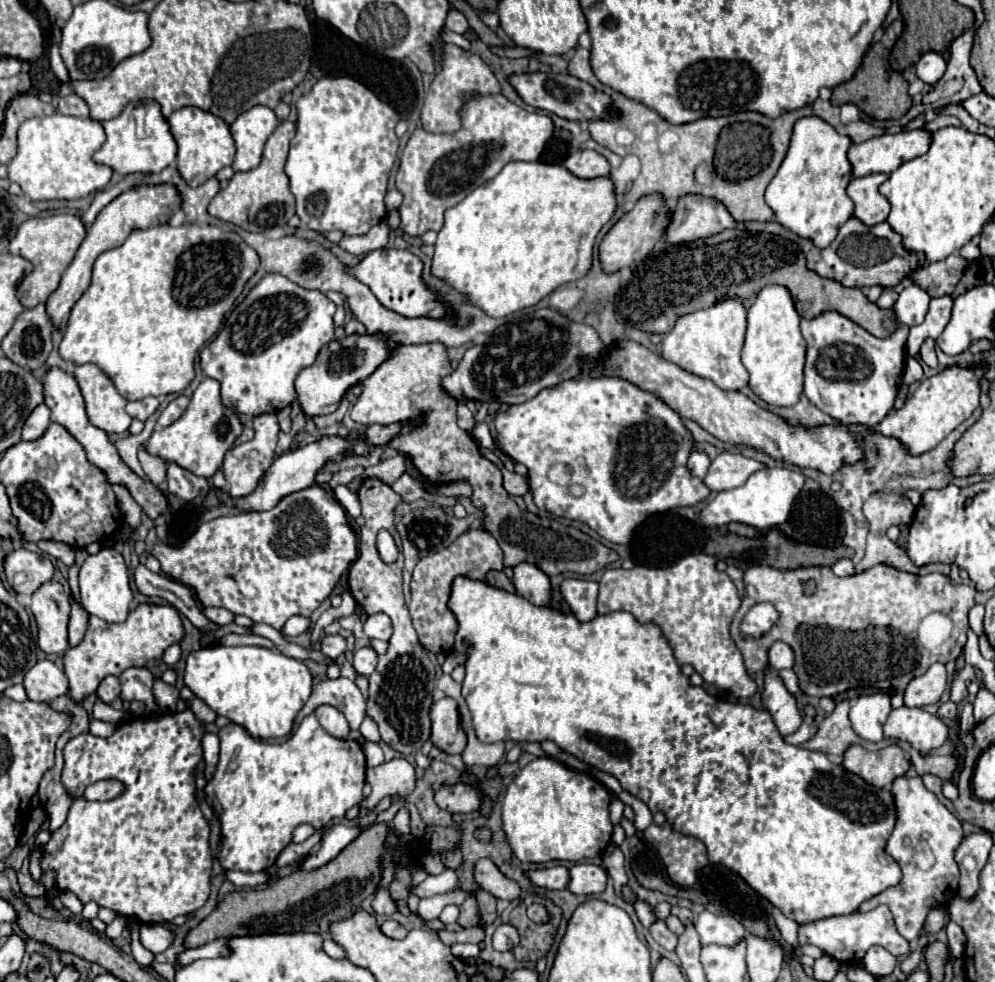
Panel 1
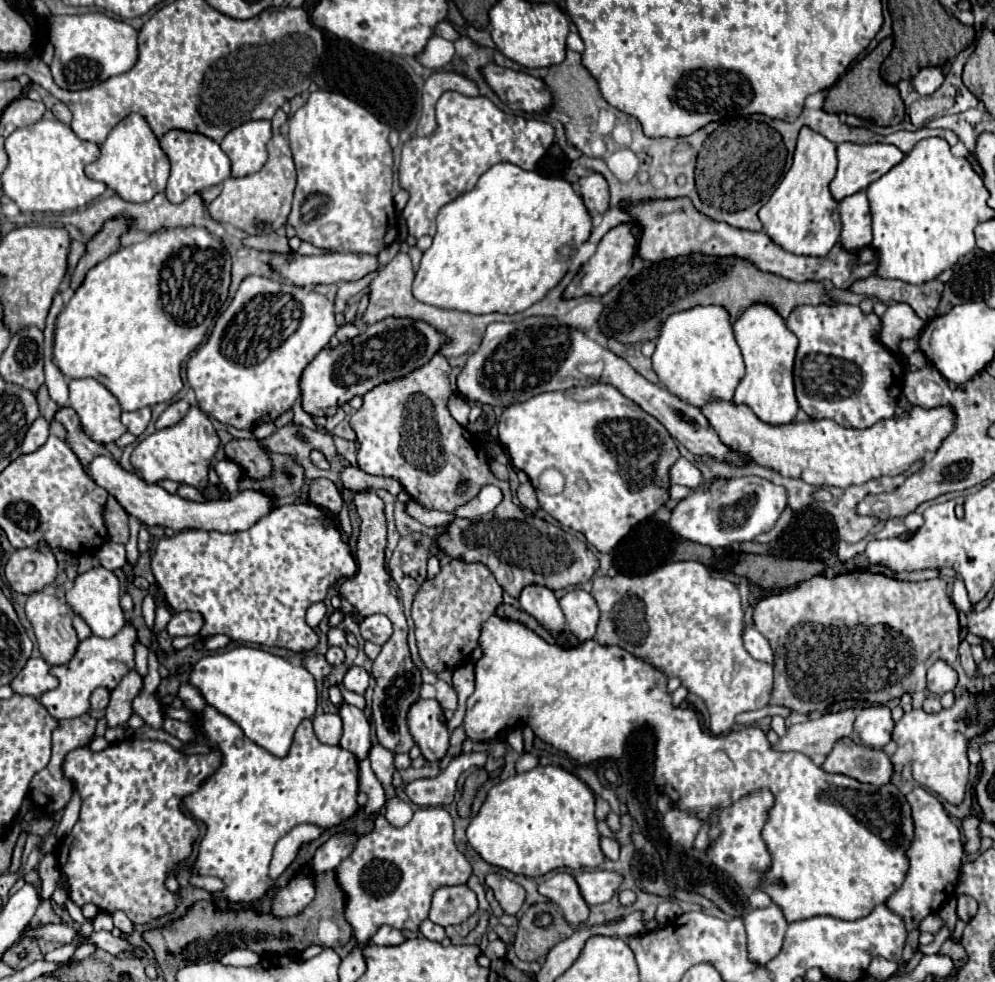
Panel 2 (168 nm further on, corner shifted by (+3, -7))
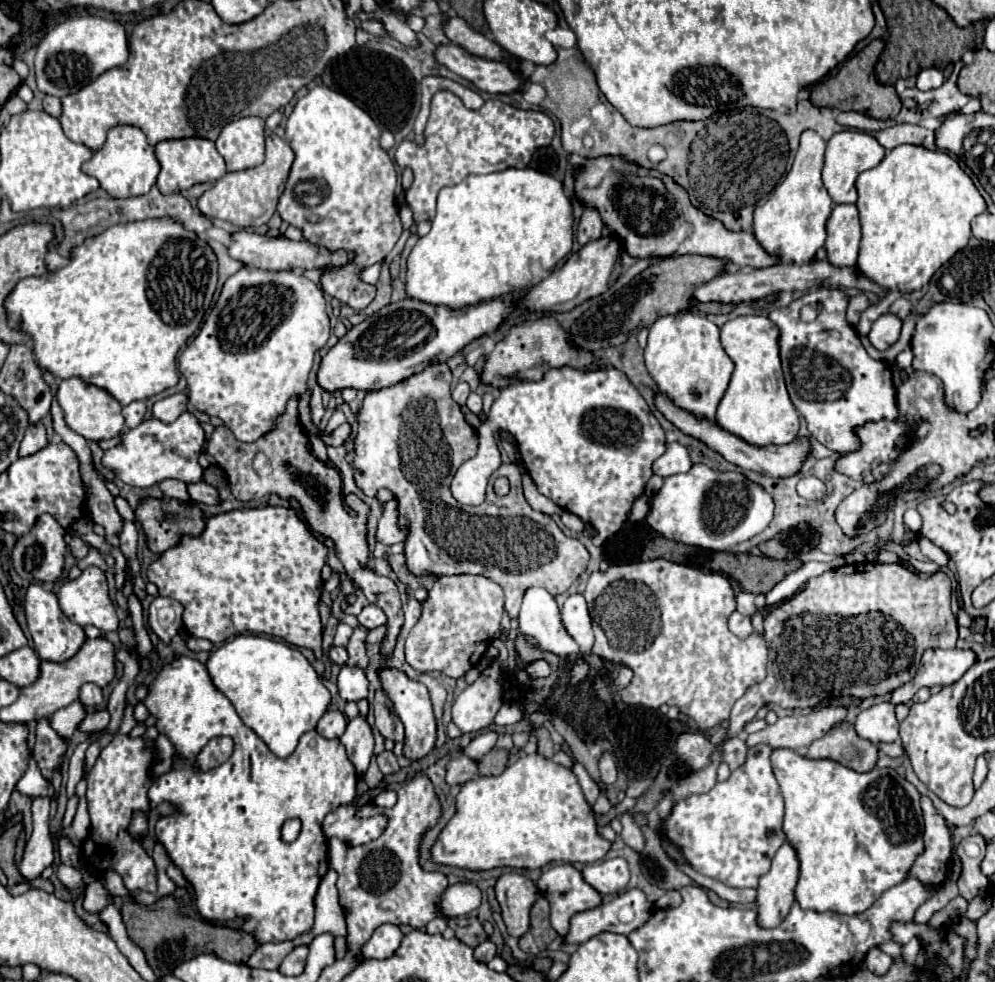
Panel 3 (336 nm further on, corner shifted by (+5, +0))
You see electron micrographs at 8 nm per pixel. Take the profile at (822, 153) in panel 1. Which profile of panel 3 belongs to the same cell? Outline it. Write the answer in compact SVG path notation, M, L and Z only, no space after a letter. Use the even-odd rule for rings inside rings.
M802 132L792 170L774 188L764 206L758 206L754 210L752 232L758 244L784 264L808 264L816 256L816 250L826 242L826 220L832 212L834 202L828 196L820 176L824 164L824 146L826 142L816 132Z

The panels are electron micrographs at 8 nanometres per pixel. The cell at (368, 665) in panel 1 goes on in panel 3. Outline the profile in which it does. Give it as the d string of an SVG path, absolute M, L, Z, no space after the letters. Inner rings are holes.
M342 666L338 674L338 690L344 702L358 702L368 696L368 680L358 666Z

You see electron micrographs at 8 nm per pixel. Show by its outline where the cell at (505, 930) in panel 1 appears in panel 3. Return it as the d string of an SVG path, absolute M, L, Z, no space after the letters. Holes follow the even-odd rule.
M486 940L474 948L474 960L482 962L482 964L488 964L494 956L496 956L496 946L490 940Z

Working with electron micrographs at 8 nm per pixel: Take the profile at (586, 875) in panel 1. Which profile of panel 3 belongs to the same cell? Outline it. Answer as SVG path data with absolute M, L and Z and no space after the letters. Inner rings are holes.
M610 858L610 860L600 860L594 864L588 864L582 870L582 876L602 896L624 890L630 880L628 864L624 858Z

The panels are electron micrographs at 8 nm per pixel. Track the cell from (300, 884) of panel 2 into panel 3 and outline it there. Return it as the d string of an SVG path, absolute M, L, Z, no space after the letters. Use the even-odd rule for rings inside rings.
M174 654L156 674L142 702L156 718L158 732L166 734L176 750L170 772L156 778L148 788L150 808L162 802L174 806L170 816L158 816L154 824L156 838L166 848L168 858L192 884L198 914L208 922L242 918L244 924L240 930L254 936L256 944L286 942L310 932L314 926L314 896L320 880L328 872L328 840L322 832L322 820L328 812L350 804L356 796L358 778L340 740L326 740L312 730L300 738L298 748L288 758L274 756L264 740L240 720L232 702L214 688L206 664L188 656ZM214 736L230 736L234 740L232 756L212 770L196 770L198 752ZM290 818L302 820L302 832L294 842L284 842L280 828Z

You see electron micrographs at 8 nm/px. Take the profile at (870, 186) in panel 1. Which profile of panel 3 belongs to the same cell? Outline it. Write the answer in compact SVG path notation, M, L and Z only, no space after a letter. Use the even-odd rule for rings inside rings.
M836 204L826 222L826 260L832 266L854 266L860 246L860 218L854 204Z

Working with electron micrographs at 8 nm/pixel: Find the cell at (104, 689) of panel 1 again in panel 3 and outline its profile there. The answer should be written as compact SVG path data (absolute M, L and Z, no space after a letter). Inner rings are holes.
M84 684L80 690L80 702L86 708L94 708L102 704L102 690L96 684Z

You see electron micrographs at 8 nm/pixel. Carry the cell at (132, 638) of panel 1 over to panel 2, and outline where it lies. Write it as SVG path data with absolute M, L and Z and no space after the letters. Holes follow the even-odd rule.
M124 625L114 637L104 639L98 635L90 635L88 639L80 641L74 657L64 665L50 667L50 673L58 677L60 685L54 691L48 691L40 697L40 703L48 709L48 713L62 721L62 719L74 719L80 715L86 715L90 711L90 693L96 687L114 689L118 681L134 669L134 645L138 641L138 631L134 625Z

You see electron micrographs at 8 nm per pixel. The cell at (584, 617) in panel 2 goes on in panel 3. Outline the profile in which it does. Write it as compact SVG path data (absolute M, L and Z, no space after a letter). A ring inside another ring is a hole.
M574 594L566 600L562 608L562 624L566 632L576 640L580 650L584 654L590 654L592 644L594 644L594 634L592 634L592 622L590 622L590 614L588 614L584 596Z

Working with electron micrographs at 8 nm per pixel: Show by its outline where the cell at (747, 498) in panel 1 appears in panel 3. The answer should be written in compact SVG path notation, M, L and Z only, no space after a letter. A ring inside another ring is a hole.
M692 464L690 472L664 478L662 488L652 498L648 526L674 542L728 552L760 534L770 524L772 512L772 498L746 476L738 472L716 472L706 464Z

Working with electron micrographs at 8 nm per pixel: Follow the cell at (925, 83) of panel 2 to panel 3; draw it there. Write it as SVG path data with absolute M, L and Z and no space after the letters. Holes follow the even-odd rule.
M926 68L918 74L918 90L934 90L944 82L944 76L936 68Z

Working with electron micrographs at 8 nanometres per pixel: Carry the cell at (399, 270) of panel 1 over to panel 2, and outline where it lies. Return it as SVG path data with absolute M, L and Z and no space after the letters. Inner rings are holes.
M272 253L270 265L276 269L276 273L294 283L294 285L332 285L340 281L358 281L366 277L368 273L380 269L376 255L364 255L364 253L328 253L328 255L316 255L316 257L302 257L302 255L286 255L278 257L278 253Z

